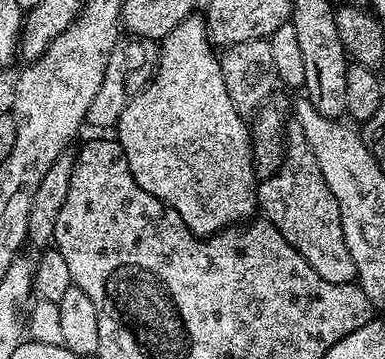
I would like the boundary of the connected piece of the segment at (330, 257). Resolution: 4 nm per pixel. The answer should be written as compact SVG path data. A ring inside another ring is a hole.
M293 123L286 128L285 158L271 179L258 184L257 203L260 212L265 212L262 213L264 220L271 222L279 235L283 235L283 239L287 239L287 243L291 243L291 247L295 247L295 251L307 259L319 279L347 285L356 278L355 261L344 242L339 206L319 171L314 152L308 146L303 127L299 124Z

